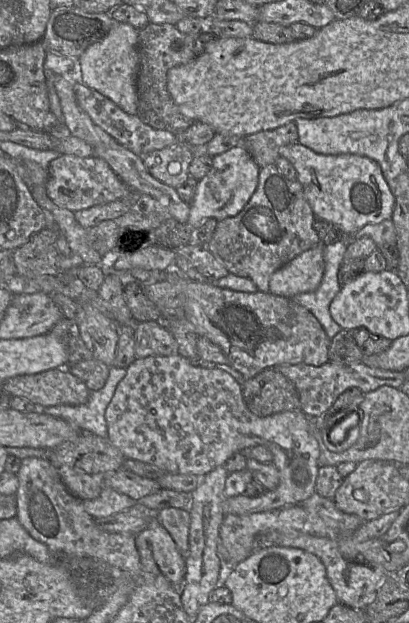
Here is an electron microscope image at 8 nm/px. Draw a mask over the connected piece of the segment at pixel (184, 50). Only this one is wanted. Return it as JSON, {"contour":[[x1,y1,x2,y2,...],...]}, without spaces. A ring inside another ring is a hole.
{"contour":[[148,23,139,30,139,71,136,82,138,108,137,116,154,129,181,134,195,121,186,117,173,101,167,89,167,73,170,69,185,65,197,58,195,44,198,36,180,32,172,24]]}

